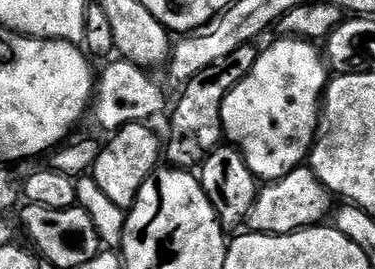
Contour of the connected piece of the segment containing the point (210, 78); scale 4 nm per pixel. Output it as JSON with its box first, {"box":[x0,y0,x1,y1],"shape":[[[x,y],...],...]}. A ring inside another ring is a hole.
{"box":[165,43,260,170],"shape":[[[254,43],[243,44],[237,50],[233,50],[233,54],[229,54],[229,58],[221,58],[221,62],[213,62],[213,66],[201,70],[201,74],[197,74],[182,85],[183,93],[180,94],[179,101],[175,104],[175,113],[171,116],[171,133],[168,134],[167,140],[165,136],[165,160],[168,165],[184,170],[198,169],[210,152],[220,147],[221,141],[224,139],[221,106],[225,102],[229,90],[233,90],[233,86],[237,86],[237,82],[245,79],[249,70],[253,70],[253,62],[257,62],[260,54],[260,49],[255,47]]]}

